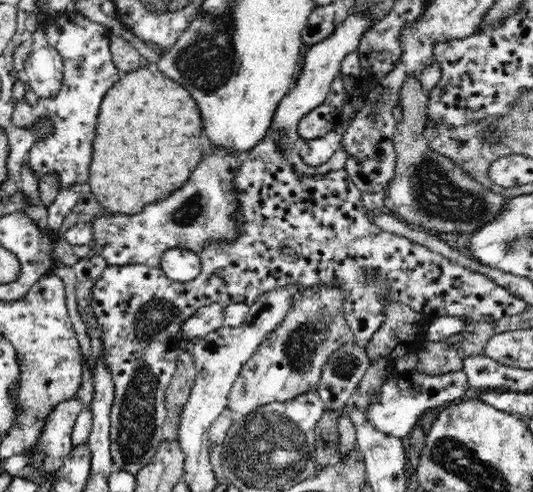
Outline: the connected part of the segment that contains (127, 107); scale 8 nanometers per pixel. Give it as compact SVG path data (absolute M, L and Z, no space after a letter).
M147 64L122 73L99 108L95 154L86 182L99 205L113 214L140 214L146 205L183 186L203 156L200 110L178 82Z

